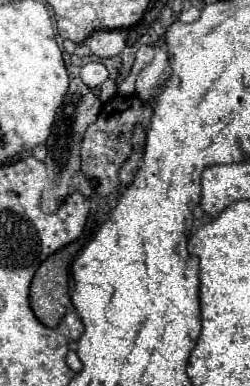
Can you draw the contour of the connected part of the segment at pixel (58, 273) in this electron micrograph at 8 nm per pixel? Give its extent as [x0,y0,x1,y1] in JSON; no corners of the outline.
[31,243,73,327]

